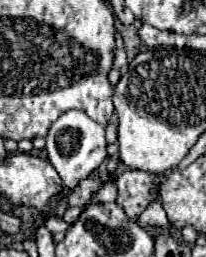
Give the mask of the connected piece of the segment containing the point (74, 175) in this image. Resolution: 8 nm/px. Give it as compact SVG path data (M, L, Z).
M67 111L51 125L45 149L47 149L49 161L61 175L63 183L69 189L73 189L81 179L89 177L101 165L101 161L107 157L105 129L103 129L103 125L89 119L83 111Z

